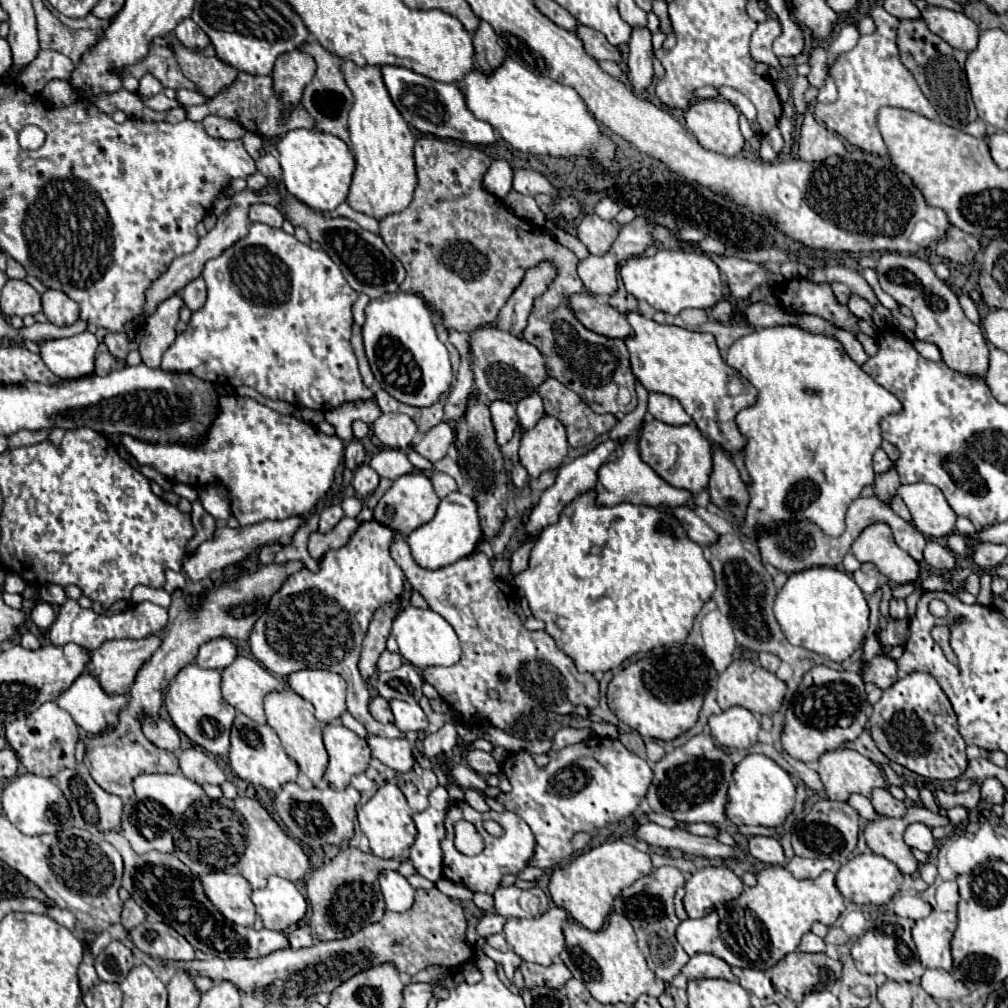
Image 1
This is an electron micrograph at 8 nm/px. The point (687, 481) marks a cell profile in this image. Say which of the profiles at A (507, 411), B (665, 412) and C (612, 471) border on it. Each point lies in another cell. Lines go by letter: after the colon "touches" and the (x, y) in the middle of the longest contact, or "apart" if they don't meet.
A: apart
B: touches (667, 422)
C: touches (656, 472)

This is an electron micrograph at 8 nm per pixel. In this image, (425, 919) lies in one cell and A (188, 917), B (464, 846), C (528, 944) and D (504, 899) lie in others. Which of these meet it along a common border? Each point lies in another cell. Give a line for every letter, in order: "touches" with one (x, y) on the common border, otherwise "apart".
A: touches (247, 957)
B: apart
C: apart
D: apart

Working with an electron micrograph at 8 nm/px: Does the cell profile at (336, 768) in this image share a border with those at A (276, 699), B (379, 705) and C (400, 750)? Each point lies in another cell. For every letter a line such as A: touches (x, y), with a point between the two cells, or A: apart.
A: touches (325, 749)
B: apart
C: touches (369, 747)

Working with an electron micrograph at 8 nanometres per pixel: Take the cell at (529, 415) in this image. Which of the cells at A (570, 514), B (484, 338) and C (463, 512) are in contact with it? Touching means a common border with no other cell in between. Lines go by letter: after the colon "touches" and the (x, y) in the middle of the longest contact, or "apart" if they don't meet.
A: apart
B: touches (526, 395)
C: apart

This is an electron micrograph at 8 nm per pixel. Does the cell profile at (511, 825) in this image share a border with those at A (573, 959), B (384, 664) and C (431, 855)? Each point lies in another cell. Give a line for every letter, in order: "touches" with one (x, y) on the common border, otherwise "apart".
A: apart
B: apart
C: touches (443, 838)

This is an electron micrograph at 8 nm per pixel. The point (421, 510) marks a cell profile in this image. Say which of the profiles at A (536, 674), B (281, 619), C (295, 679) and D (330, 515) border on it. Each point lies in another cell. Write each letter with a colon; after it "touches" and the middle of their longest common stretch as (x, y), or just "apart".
A: touches (400, 532)
B: touches (382, 523)
C: apart
D: apart

